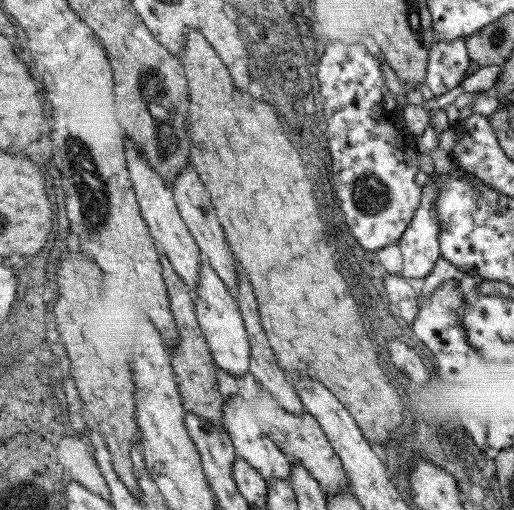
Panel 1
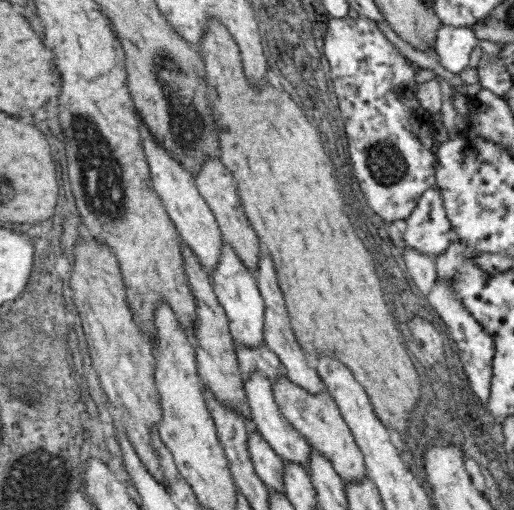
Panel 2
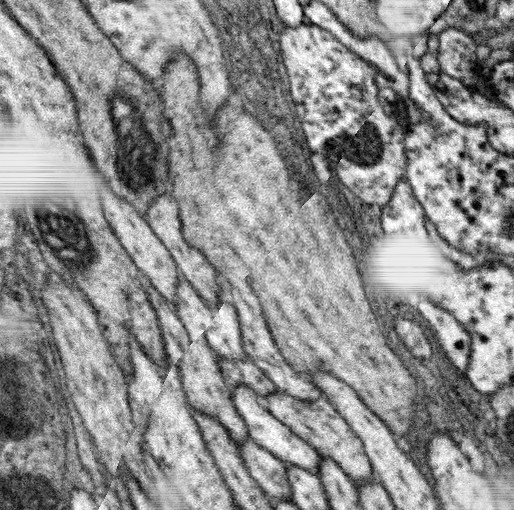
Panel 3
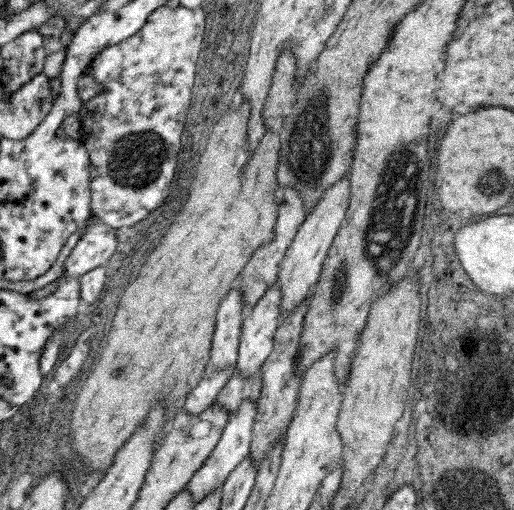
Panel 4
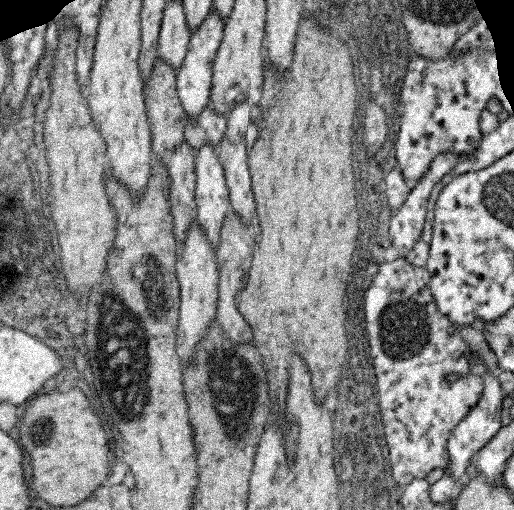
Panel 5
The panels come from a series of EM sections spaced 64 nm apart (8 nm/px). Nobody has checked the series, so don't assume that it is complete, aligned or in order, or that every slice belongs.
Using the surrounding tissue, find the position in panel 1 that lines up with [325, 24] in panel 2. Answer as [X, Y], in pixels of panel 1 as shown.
[319, 46]

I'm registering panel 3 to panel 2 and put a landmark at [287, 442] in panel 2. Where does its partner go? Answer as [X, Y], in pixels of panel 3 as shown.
[281, 439]

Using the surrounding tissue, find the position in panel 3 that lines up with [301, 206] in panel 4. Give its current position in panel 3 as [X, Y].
[155, 222]

